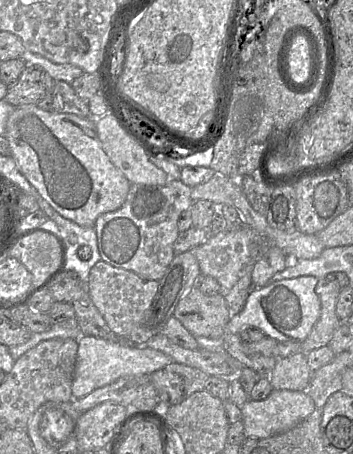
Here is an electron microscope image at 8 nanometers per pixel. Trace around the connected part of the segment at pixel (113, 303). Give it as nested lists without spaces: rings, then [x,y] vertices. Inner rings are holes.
[[[100,260],[90,270],[86,292],[109,328],[119,337],[128,338],[131,330],[151,306],[158,284],[158,281],[142,279],[132,271],[114,267]]]

